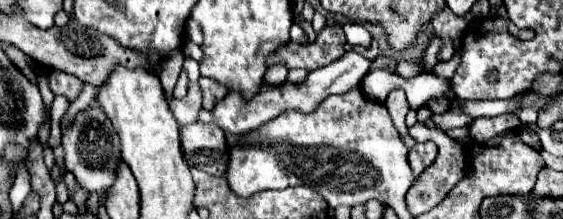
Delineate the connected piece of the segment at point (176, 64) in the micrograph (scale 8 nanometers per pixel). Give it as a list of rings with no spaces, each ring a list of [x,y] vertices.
[[[177,50],[172,52],[169,58],[162,64],[162,71],[159,74],[159,78],[167,99],[173,95],[173,89],[177,83],[184,59],[185,55],[183,51]]]

